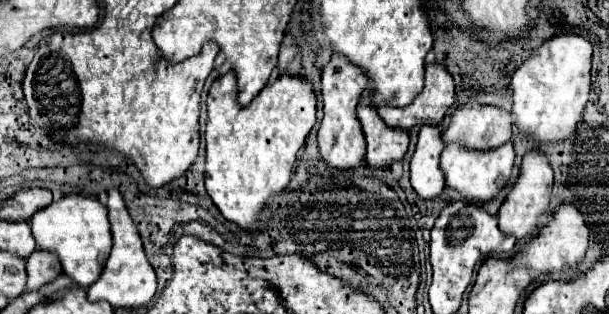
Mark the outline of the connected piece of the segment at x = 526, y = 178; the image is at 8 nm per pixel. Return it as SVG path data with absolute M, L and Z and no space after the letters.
M527 151L523 155L521 171L517 181L513 183L513 189L505 197L501 209L499 209L499 229L505 233L515 235L517 239L523 239L527 235L533 235L537 231L537 219L547 211L549 207L549 195L553 187L553 169L549 165L549 159L541 151Z

